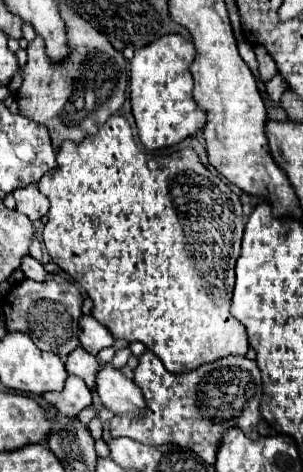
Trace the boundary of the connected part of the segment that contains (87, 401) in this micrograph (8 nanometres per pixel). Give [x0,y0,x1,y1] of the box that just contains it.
[44,376,92,416]

